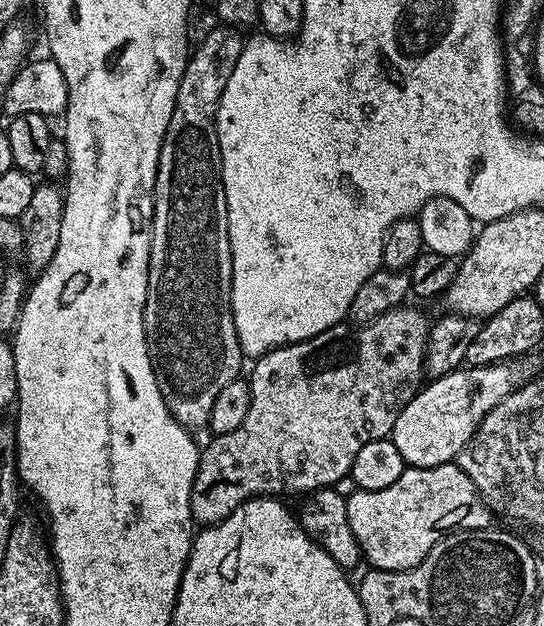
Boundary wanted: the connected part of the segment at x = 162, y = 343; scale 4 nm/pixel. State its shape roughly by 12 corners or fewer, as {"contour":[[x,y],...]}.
{"contour":[[244,47],[192,50],[161,142],[145,332],[173,419],[242,374],[217,140]]}

